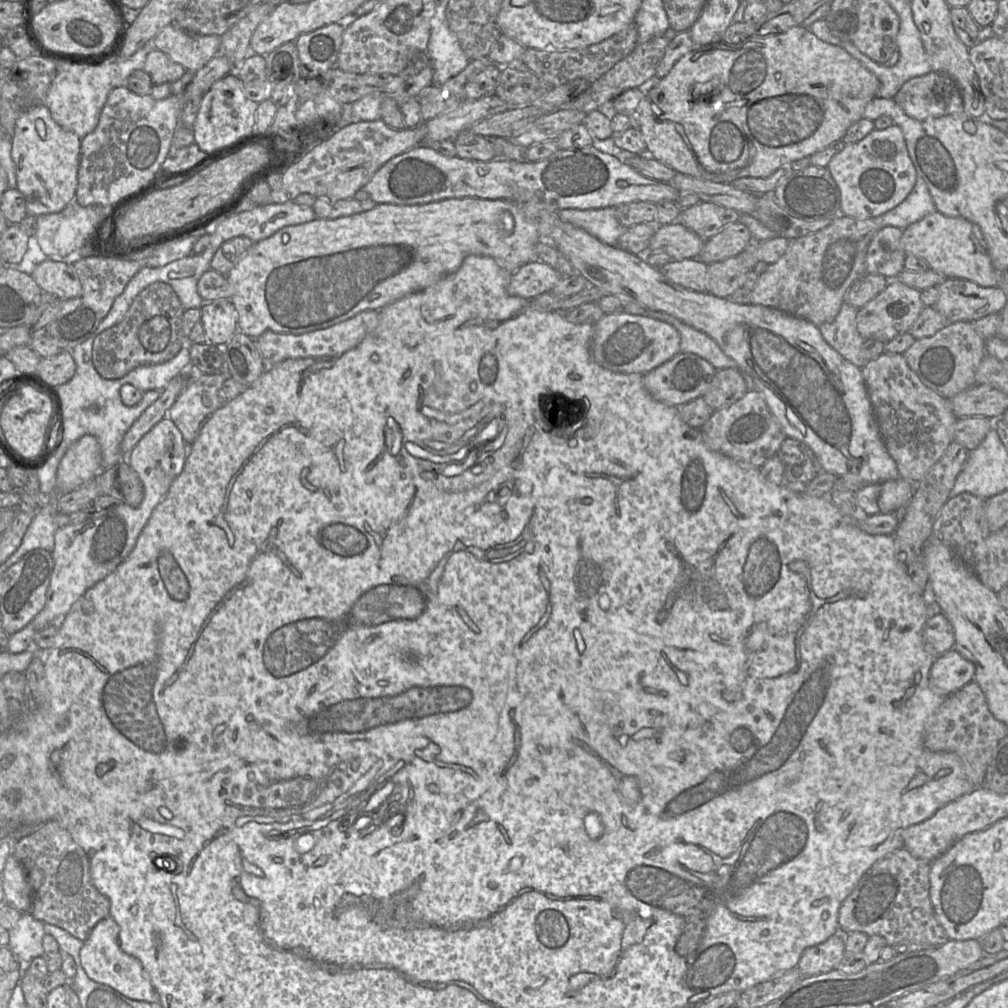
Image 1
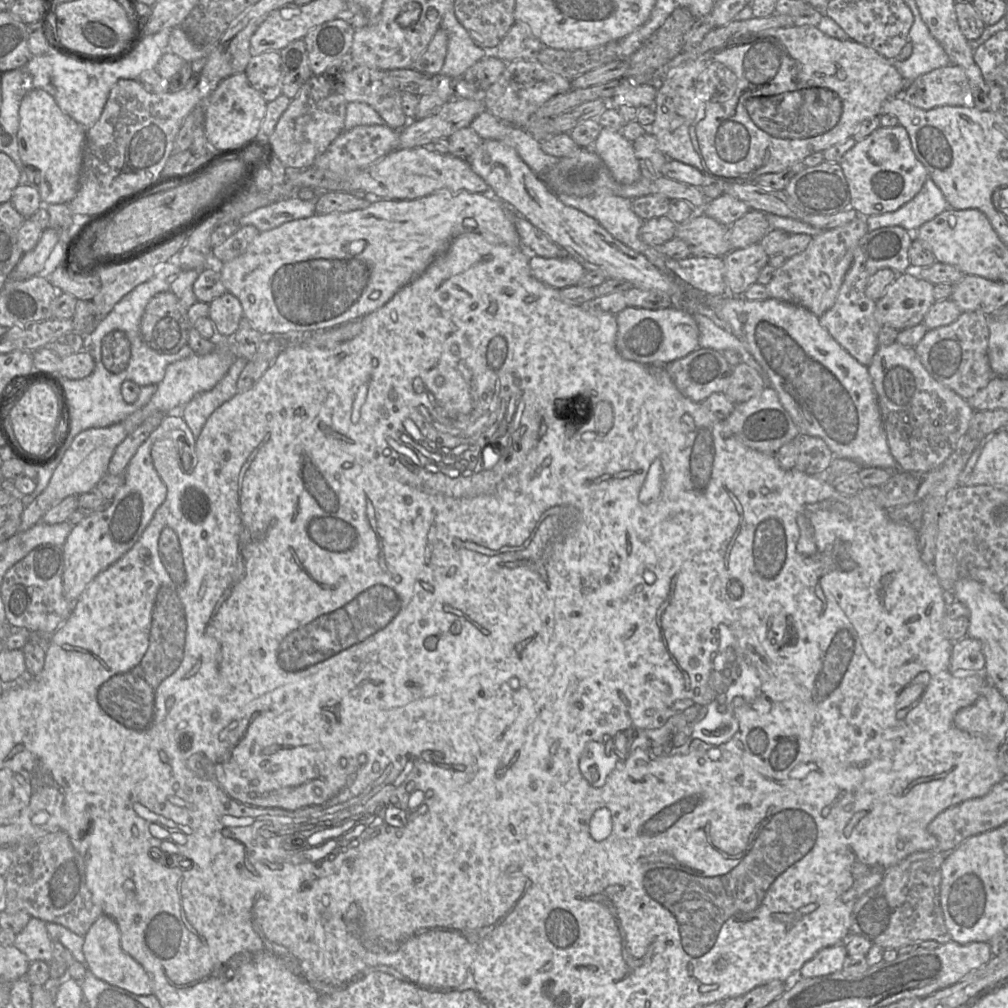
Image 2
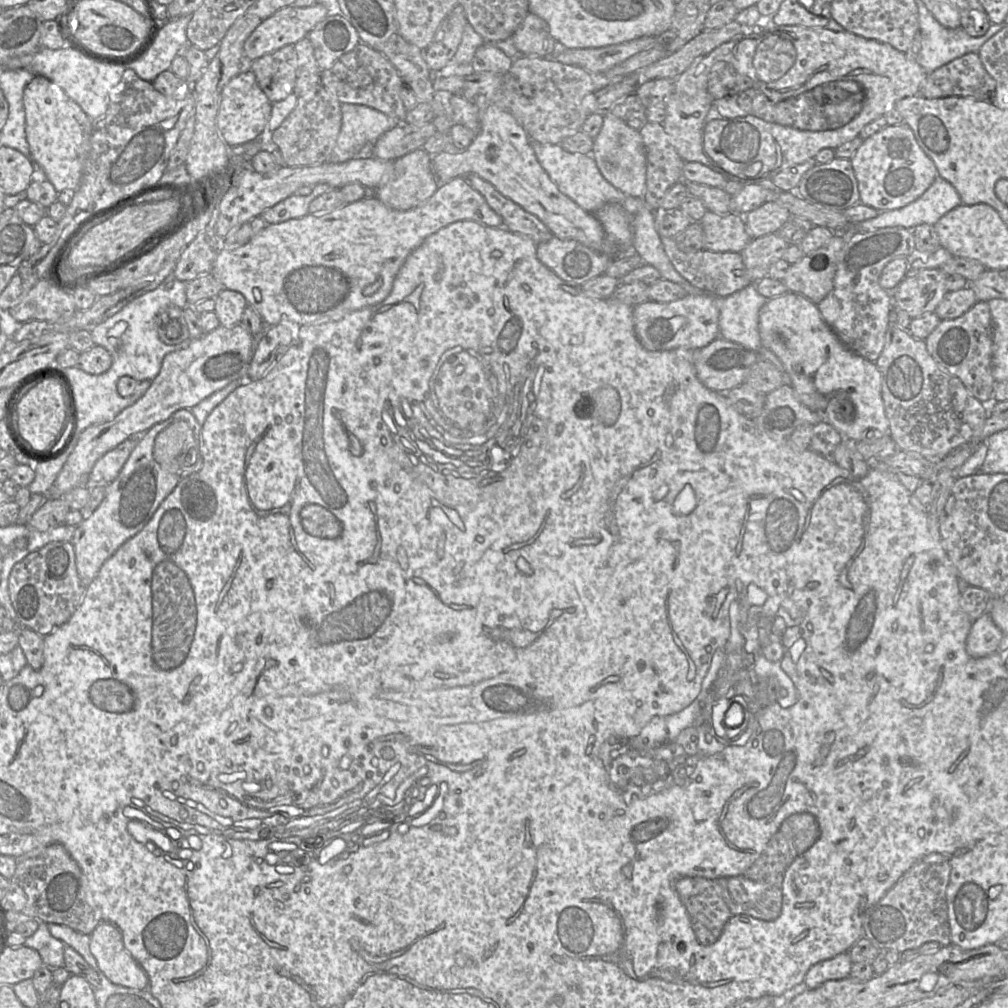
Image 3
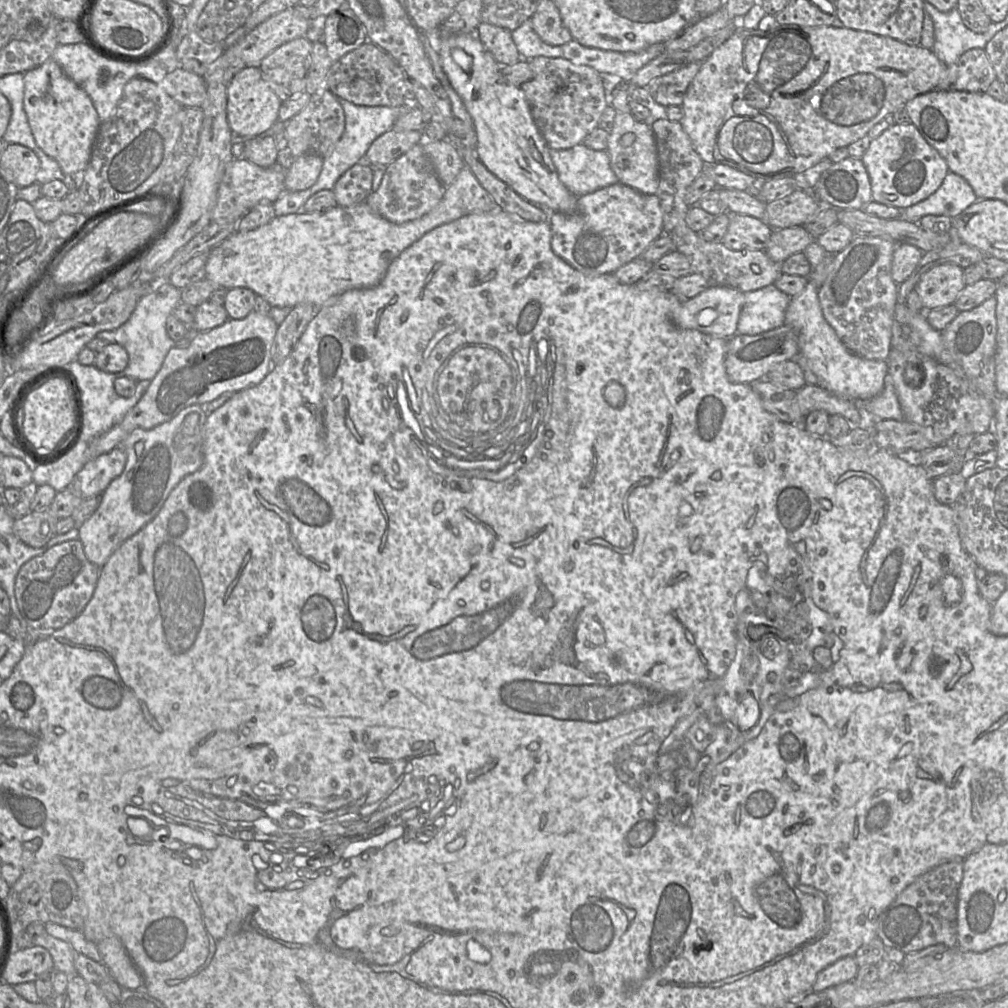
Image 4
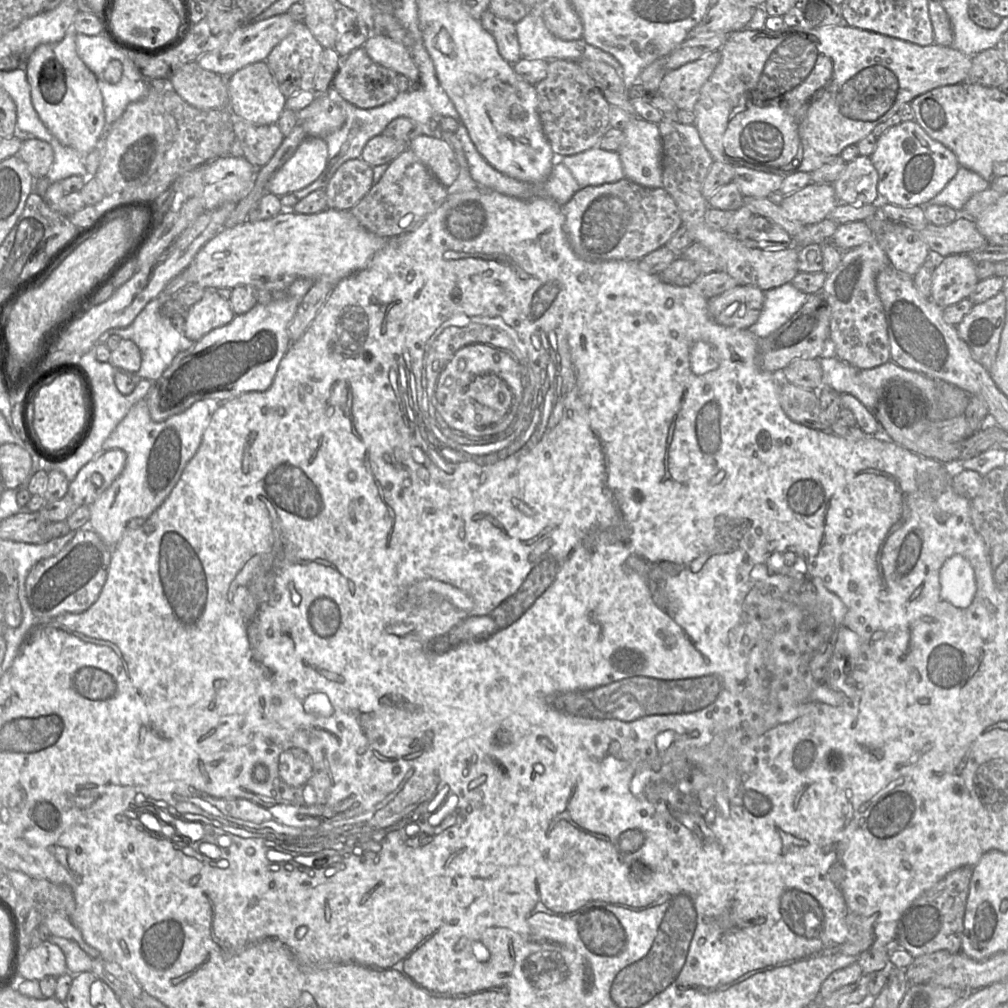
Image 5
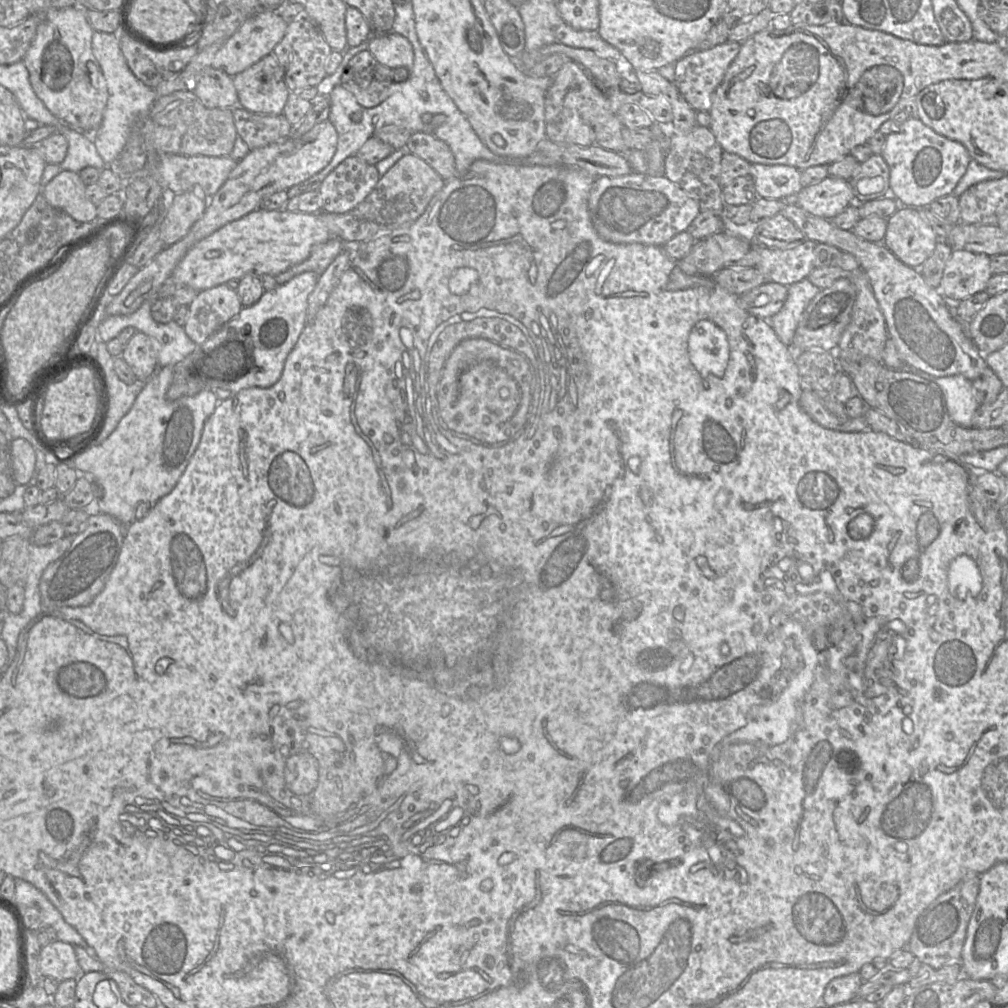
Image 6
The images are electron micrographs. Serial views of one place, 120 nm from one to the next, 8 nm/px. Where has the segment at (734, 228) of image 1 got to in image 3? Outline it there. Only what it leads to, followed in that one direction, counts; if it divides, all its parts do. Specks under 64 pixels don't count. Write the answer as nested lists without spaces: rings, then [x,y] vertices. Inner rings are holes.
[[[772,200],[743,215],[745,228],[751,239],[777,232],[790,217],[786,208]]]

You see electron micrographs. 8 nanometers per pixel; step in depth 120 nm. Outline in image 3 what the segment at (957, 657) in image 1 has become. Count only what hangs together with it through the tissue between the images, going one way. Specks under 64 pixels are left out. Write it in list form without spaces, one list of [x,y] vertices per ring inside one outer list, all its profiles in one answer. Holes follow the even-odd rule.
[[[985,612],[973,622],[966,639],[966,651],[972,658],[982,658],[996,652],[1003,633],[994,623],[989,612]]]

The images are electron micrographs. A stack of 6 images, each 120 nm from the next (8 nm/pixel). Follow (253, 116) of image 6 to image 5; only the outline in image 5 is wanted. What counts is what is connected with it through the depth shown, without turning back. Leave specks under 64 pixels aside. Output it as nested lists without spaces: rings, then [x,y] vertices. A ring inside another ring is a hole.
[[[234,117],[233,131],[235,133],[236,140],[240,141],[243,148],[244,158],[256,169],[264,166],[270,161],[285,138],[277,123],[270,125],[257,125]]]

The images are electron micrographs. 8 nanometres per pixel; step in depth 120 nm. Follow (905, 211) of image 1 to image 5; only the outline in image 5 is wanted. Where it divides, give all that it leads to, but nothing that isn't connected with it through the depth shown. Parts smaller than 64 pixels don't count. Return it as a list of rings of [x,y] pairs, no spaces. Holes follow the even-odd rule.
[[[960,166],[955,176],[927,204],[950,206],[960,213],[965,203],[974,194],[988,188],[990,185],[982,176]]]

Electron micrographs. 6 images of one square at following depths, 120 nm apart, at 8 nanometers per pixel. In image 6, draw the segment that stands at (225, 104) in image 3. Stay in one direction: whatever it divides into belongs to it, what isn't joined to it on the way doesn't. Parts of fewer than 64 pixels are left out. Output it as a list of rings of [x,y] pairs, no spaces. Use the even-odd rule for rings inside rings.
[[[273,53],[263,57],[257,63],[233,77],[239,106],[256,114],[280,115],[288,101],[290,90],[285,82],[284,68]]]

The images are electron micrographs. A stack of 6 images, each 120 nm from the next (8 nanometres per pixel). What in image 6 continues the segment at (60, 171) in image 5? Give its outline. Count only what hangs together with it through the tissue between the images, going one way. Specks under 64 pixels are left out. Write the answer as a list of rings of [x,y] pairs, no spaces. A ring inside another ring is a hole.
[[[63,128],[63,134],[68,141],[68,151],[60,163],[61,170],[80,172],[85,167],[105,168],[106,163],[99,155],[91,134]]]

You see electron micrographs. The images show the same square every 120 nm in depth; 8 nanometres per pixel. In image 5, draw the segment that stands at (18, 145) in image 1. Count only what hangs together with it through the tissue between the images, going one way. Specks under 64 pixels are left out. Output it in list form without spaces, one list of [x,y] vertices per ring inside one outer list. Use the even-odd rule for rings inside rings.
[[[70,31],[59,42],[39,45],[23,66],[31,88],[32,104],[58,141],[83,156],[99,146],[106,133],[103,97],[96,75],[78,56],[76,33]]]

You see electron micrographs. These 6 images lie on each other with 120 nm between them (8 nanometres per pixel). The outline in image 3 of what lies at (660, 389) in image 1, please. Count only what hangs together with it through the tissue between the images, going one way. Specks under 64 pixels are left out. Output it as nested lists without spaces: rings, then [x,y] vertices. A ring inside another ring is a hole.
[[[722,337],[695,350],[693,356],[698,379],[705,387],[719,393],[743,384],[750,368],[760,359],[758,351]]]

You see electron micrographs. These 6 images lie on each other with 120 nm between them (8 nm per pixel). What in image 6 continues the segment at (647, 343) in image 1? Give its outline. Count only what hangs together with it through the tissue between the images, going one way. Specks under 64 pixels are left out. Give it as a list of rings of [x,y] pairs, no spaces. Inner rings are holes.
[[[766,282],[738,296],[741,307],[759,319],[770,319],[784,305],[788,287],[779,283]]]

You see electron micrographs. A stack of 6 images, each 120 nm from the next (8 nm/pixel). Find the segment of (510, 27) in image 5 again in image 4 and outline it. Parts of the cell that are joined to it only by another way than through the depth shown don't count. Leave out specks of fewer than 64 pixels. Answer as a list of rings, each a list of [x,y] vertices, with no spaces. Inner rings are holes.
[[[481,22],[476,34],[500,66],[513,65],[522,59],[512,39],[511,31]]]

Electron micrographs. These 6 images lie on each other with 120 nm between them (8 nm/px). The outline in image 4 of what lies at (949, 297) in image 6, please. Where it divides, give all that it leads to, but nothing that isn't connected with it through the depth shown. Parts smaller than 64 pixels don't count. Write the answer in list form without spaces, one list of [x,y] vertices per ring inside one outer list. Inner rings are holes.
[[[944,263],[925,272],[914,289],[924,311],[942,308],[955,302],[966,286],[963,278],[964,269],[953,263]]]

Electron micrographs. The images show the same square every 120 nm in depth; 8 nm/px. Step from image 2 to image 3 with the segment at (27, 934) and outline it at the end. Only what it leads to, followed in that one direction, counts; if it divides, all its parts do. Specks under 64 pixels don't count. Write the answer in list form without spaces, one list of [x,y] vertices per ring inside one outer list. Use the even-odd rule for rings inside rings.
[[[40,922],[37,931],[26,938],[24,943],[24,946],[38,951],[43,965],[49,968],[65,967],[64,949],[66,945],[50,934],[48,924],[45,922]]]

